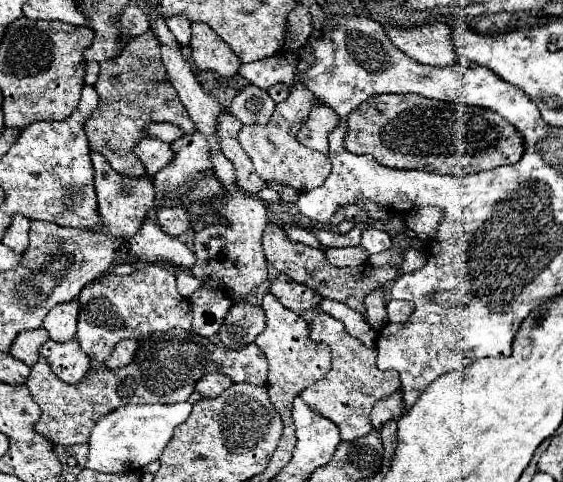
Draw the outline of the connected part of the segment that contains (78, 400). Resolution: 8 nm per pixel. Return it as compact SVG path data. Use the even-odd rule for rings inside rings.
M170 329L166 333L152 333L148 337L144 337L144 341L138 341L138 349L134 353L134 359L126 365L126 367L118 367L118 369L90 369L84 379L78 385L68 385L62 383L54 373L50 363L40 357L36 361L36 365L30 371L30 377L26 381L34 401L40 405L42 415L40 421L34 425L36 433L42 433L48 441L52 441L54 445L74 445L88 442L90 431L96 423L96 419L100 419L102 415L106 415L106 411L112 411L120 405L128 405L128 403L176 403L176 401L186 401L190 397L190 393L194 391L196 379L204 377L206 373L218 371L226 377L230 377L234 383L266 383L266 375L268 375L268 361L266 355L258 349L258 345L248 345L242 351L232 351L226 347L218 347L216 343L212 343L210 339L196 335L192 331L184 331L184 329Z

